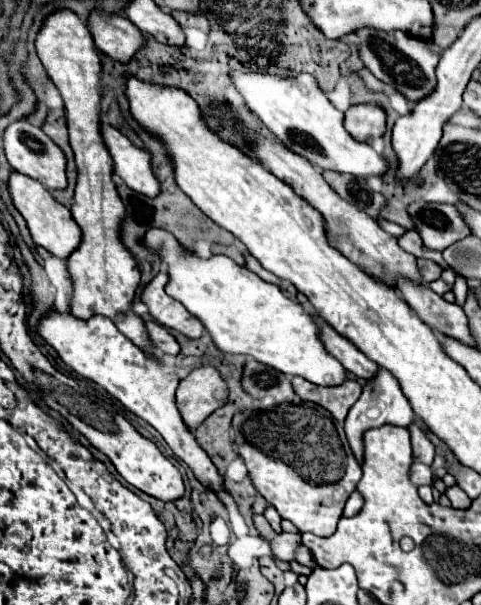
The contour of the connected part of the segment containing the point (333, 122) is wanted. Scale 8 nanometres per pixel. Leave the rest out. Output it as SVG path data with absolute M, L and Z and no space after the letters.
M230 71L232 83L244 97L248 109L260 117L260 121L294 153L306 157L312 165L332 169L340 173L352 173L356 177L382 175L386 161L370 145L358 143L344 129L344 113L338 111L326 95L316 87L316 79L308 73L296 77L280 77L262 71Z

